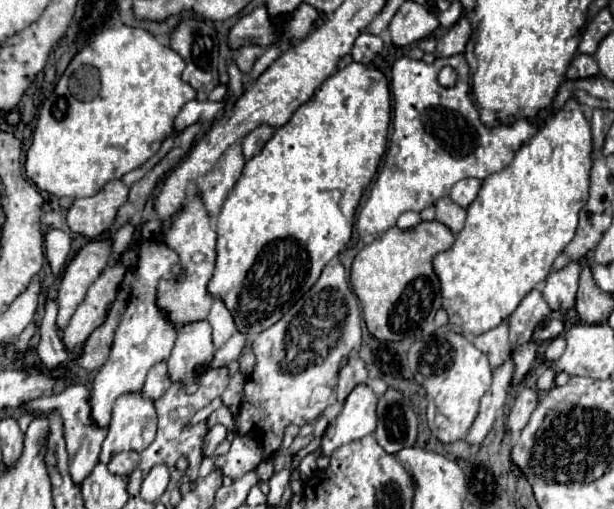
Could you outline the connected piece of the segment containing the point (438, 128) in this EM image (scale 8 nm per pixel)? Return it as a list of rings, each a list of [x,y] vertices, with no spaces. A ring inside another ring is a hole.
[[[465,55],[436,58],[431,65],[409,57],[397,59],[391,69],[391,95],[391,143],[377,181],[371,187],[371,195],[357,215],[357,231],[361,237],[385,233],[405,211],[423,211],[435,205],[437,199],[447,197],[451,187],[465,177],[483,181],[505,169],[515,151],[537,133],[537,127],[527,119],[493,129],[487,129],[479,121],[477,107],[469,95],[469,65]],[[447,65],[457,71],[457,83],[451,89],[441,87],[437,81],[437,73]]]

